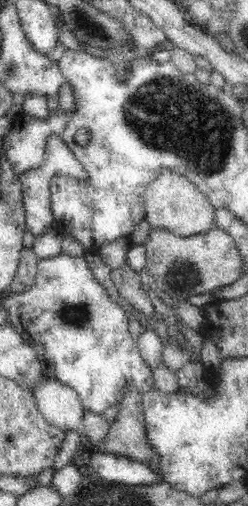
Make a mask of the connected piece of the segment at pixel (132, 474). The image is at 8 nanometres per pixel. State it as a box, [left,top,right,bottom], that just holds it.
[90,451,162,485]

